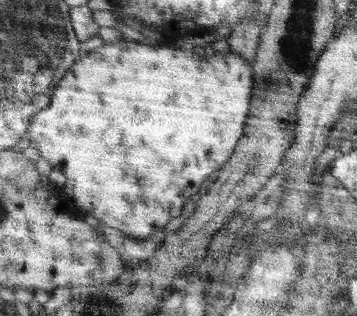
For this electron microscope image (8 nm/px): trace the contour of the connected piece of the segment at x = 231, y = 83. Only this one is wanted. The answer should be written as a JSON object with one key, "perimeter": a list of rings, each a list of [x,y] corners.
{"perimeter":[[[123,40],[122,42],[107,41],[100,48],[89,52],[66,74],[58,84],[53,95],[52,105],[48,109],[42,109],[33,117],[29,125],[31,147],[39,150],[41,157],[52,163],[56,169],[67,176],[67,182],[63,186],[70,199],[75,201],[79,208],[83,208],[86,214],[93,215],[100,222],[120,229],[127,234],[139,239],[151,239],[161,236],[166,225],[170,225],[174,219],[182,217],[186,203],[196,195],[203,193],[209,182],[217,176],[222,168],[233,159],[238,144],[246,135],[246,126],[253,105],[252,89],[254,85],[253,66],[246,58],[233,50],[225,55],[212,55],[208,58],[200,57],[192,50],[186,51],[172,43],[156,44],[138,43],[136,40]]]}

